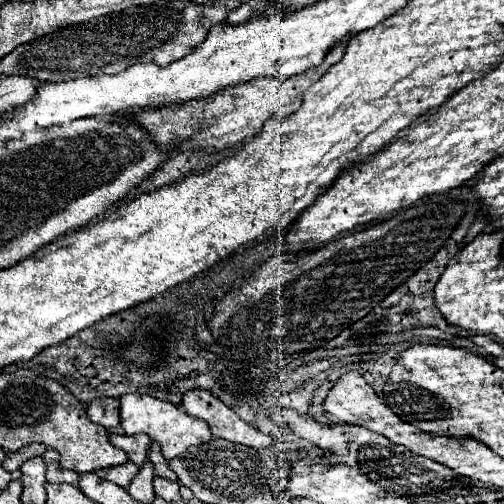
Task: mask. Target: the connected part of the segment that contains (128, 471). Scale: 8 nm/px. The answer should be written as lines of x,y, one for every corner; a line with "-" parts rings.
127,462
123,466
113,466
113,468
103,468
103,470
97,470
95,474
107,482
113,482
117,486
123,486
127,488
131,484
131,480
137,476
139,468
133,464
133,462

